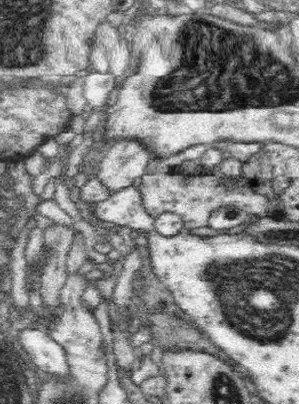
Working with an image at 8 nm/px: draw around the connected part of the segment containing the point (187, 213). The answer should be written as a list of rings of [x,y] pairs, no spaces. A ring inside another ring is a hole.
[[[216,171],[207,174],[174,173],[146,173],[142,177],[139,186],[143,205],[146,213],[156,219],[156,216],[164,212],[172,212],[180,216],[183,226],[190,232],[192,228],[204,228],[207,226],[212,210],[218,206],[242,208],[246,214],[258,214],[258,216],[270,216],[283,218],[281,212],[281,197],[276,195],[264,195],[254,192],[250,186],[224,187],[222,180],[216,176]]]

